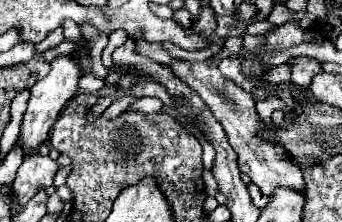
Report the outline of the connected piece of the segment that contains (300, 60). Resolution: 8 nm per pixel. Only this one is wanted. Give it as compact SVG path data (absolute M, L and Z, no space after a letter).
M290 57L286 63L290 65L290 73L292 73L290 81L294 85L300 85L300 87L308 87L312 77L322 73L320 63L316 59L310 59L310 57Z

